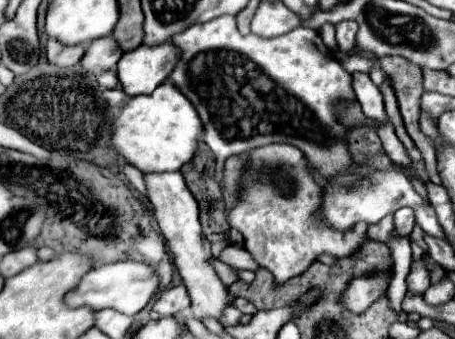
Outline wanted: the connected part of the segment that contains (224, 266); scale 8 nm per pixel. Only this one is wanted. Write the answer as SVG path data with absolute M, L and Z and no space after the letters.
M214 259L212 261L212 265L216 267L216 273L220 275L220 279L222 279L222 283L224 285L232 285L236 279L238 279L238 275L236 275L236 269L234 267L230 267L228 263L224 263L224 261L220 261L220 259Z

